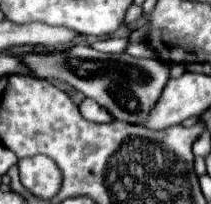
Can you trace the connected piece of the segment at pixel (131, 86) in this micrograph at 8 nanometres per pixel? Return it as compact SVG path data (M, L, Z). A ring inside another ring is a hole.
M75 44L65 52L49 52L49 54L25 54L21 56L23 64L29 68L31 76L39 80L61 80L83 92L87 98L103 104L117 120L137 124L147 116L155 98L161 96L167 80L169 66L159 60L149 58L133 58L129 54L103 54L85 44Z

